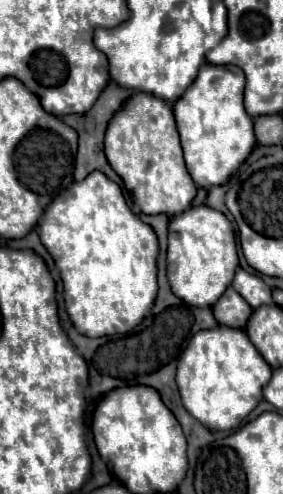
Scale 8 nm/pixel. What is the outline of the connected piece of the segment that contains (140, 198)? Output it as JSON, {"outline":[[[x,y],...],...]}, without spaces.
{"outline":[[[144,92],[134,94],[110,120],[104,152],[108,164],[122,178],[124,188],[130,192],[132,202],[140,212],[176,216],[192,206],[198,188],[184,166],[172,106],[162,98]]]}

